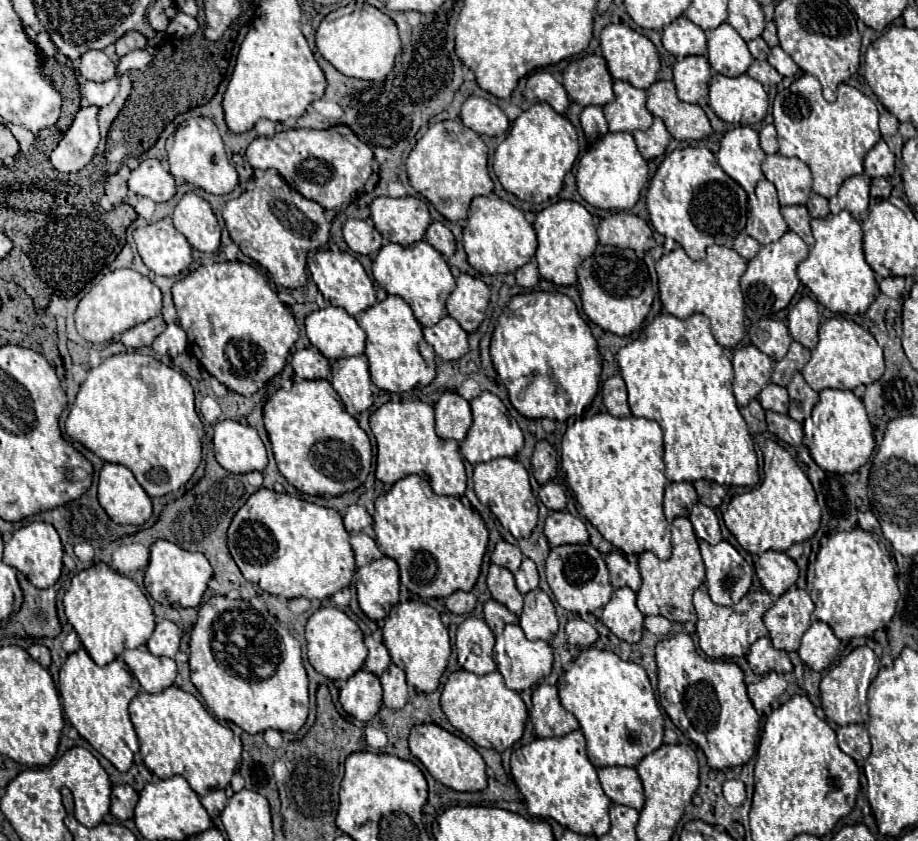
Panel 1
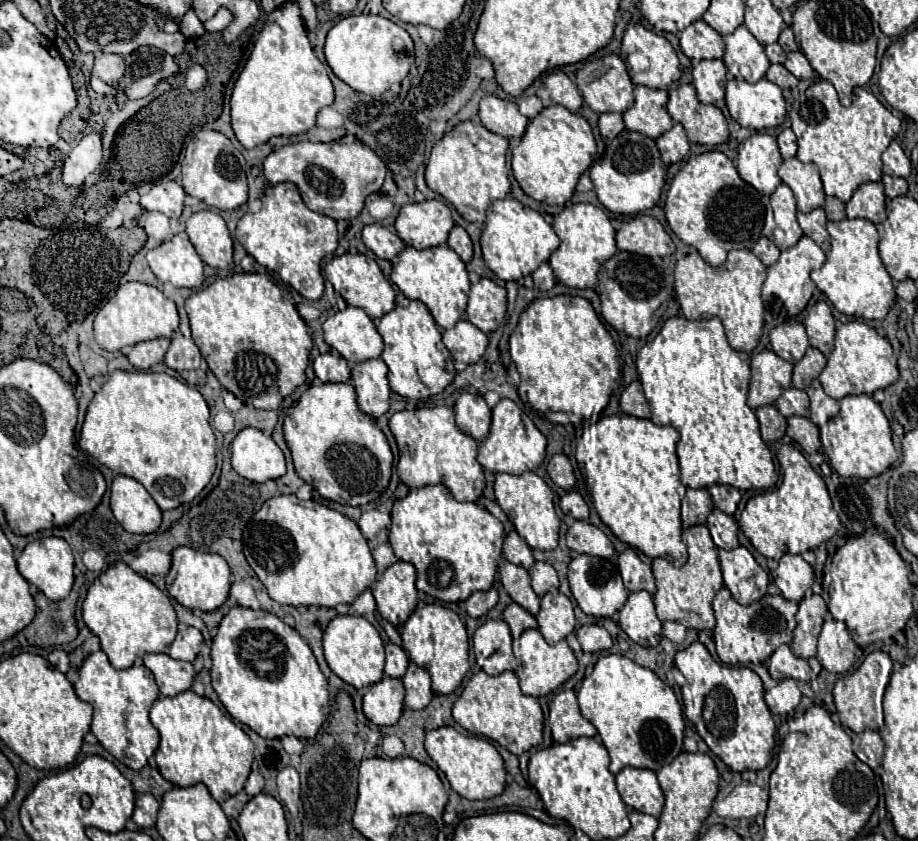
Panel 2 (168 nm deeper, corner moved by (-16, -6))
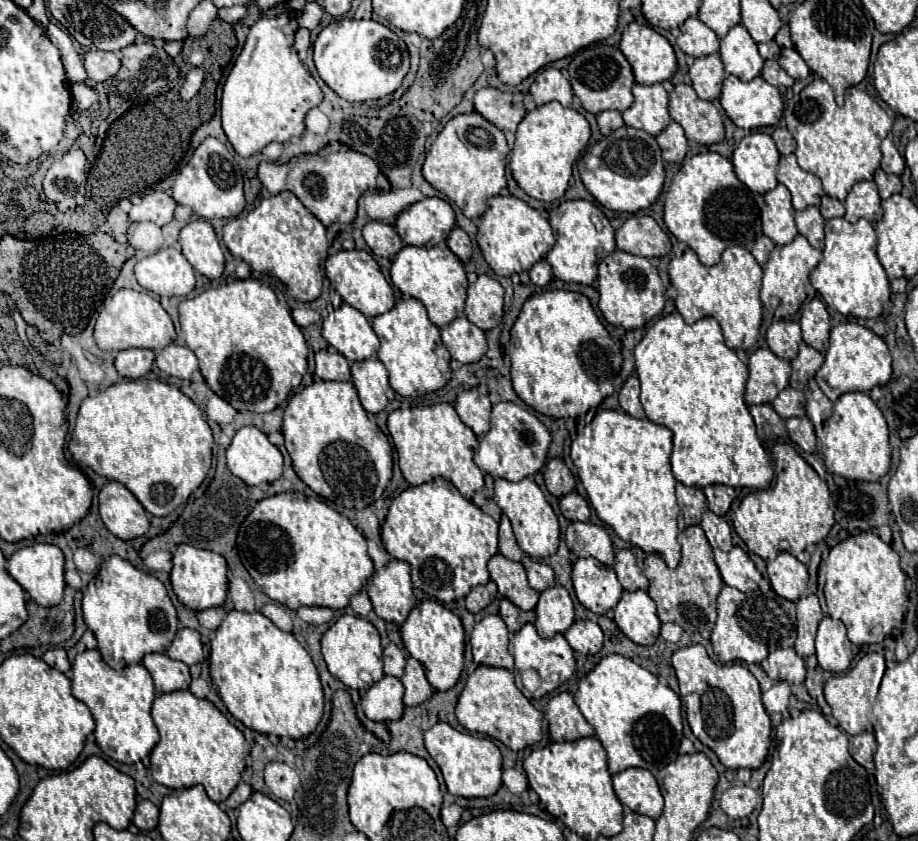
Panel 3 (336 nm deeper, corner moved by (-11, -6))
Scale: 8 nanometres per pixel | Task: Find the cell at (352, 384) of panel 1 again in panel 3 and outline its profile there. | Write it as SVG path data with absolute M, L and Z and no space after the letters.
M373 356L367 360L353 362L351 374L363 408L371 414L381 412L387 406L387 388L389 388L385 366Z

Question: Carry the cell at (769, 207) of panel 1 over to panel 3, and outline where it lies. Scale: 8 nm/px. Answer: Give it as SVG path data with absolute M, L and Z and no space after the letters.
M777 184L764 195L764 202L768 210L760 210L763 234L775 244L789 244L797 236L789 190L783 184Z

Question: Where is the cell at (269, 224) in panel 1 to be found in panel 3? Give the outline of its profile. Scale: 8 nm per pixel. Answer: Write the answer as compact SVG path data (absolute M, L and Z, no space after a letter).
M281 192L259 202L247 216L237 216L223 226L223 242L235 258L247 262L255 272L275 274L297 302L311 302L321 294L321 262L327 258L325 226L291 192Z

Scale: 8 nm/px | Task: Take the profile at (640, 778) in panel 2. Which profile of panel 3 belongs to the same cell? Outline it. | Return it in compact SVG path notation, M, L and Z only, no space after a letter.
M627 768L613 776L613 786L619 802L637 814L657 820L663 812L663 796L655 776L643 768Z

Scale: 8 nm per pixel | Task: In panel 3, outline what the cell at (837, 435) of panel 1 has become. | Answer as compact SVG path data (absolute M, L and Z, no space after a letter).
M847 392L837 398L833 416L823 423L823 436L817 437L817 452L823 456L825 466L849 480L877 482L889 472L891 448L889 430L883 412L867 392Z

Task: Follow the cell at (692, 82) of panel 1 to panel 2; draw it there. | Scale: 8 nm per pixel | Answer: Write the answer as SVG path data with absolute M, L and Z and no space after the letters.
M700 60L692 70L692 84L702 104L716 104L724 98L726 66L722 60Z

